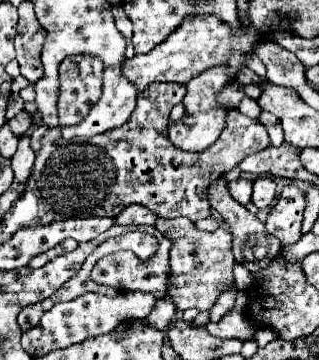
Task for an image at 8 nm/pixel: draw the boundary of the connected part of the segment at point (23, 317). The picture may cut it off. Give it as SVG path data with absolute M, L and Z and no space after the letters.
M47 298L47 300L41 300L41 302L33 304L33 306L25 306L25 308L21 310L21 314L19 314L19 322L39 322L39 318L41 318L49 308L53 308L53 304L55 304L55 300L53 300L53 298Z

